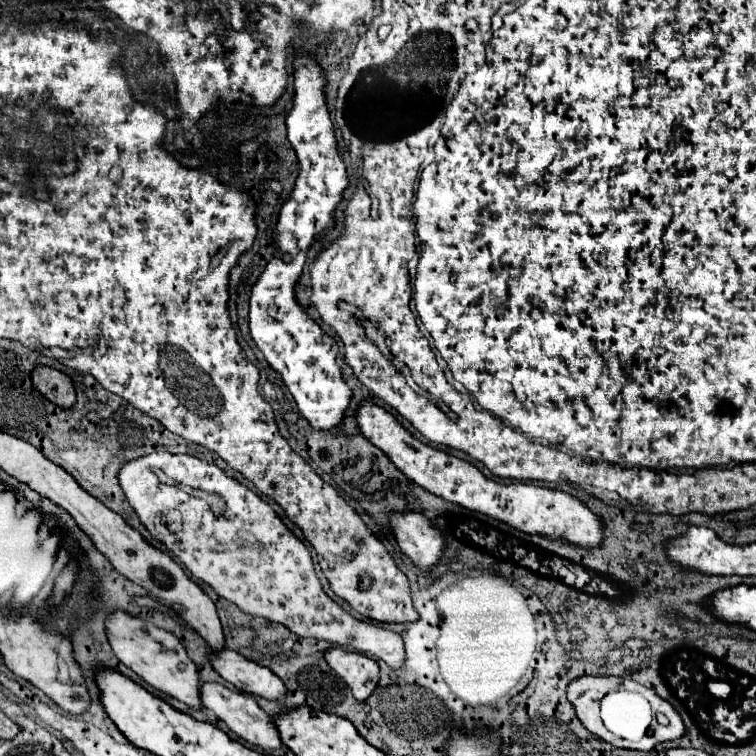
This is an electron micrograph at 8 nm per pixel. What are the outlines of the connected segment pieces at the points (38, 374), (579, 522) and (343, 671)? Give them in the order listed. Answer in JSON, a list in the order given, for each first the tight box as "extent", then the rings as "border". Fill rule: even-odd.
[{"extent":[32,366,76,408],"border":[[[36,366],[32,372],[34,388],[40,390],[50,402],[60,408],[72,408],[76,402],[76,390],[64,372],[50,366]]]},{"extent":[356,400,602,548],"border":[[[364,400],[358,404],[356,422],[360,434],[366,440],[370,440],[376,448],[386,452],[386,456],[390,456],[390,460],[396,464],[396,468],[400,468],[406,474],[406,478],[410,478],[424,490],[448,502],[460,504],[474,512],[482,512],[522,532],[544,534],[550,538],[564,538],[580,548],[594,548],[600,546],[602,542],[600,518],[570,494],[532,486],[532,484],[508,484],[508,486],[498,484],[486,478],[474,464],[416,440],[388,410],[384,410],[374,402]]]},{"extent":[326,648,380,702],"border":[[[330,648],[326,650],[326,662],[348,684],[358,702],[366,702],[370,694],[376,690],[380,680],[380,668],[376,660],[358,652]]]}]

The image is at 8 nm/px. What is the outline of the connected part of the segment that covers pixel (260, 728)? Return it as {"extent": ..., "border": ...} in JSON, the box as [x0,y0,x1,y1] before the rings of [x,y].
{"extent":[202,682,282,752],"border":[[[206,682],[202,686],[202,704],[204,704],[204,708],[212,710],[220,720],[224,720],[226,726],[238,738],[242,738],[244,742],[248,742],[252,746],[258,746],[258,748],[262,748],[266,752],[282,748],[282,738],[278,734],[278,728],[276,728],[274,720],[256,704],[256,700],[250,694],[234,692],[234,690],[226,688],[222,684],[216,684],[216,682]]]}

